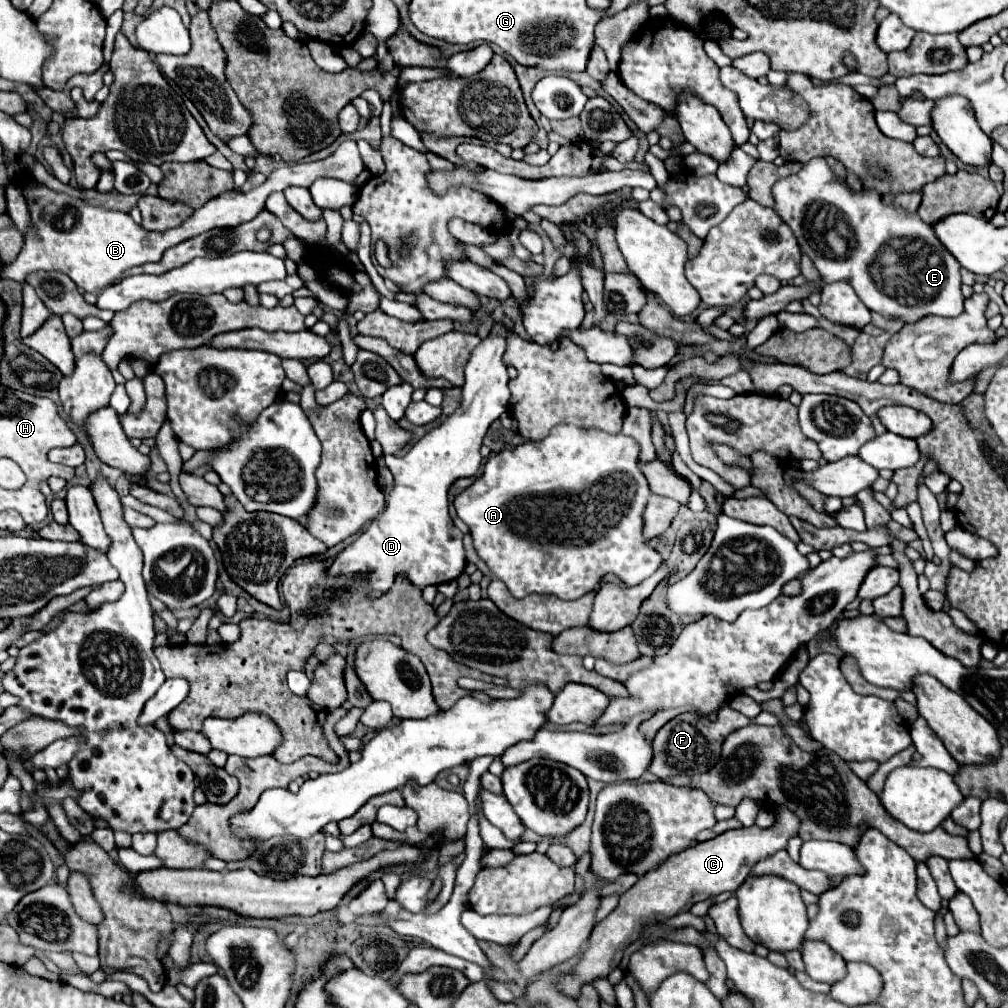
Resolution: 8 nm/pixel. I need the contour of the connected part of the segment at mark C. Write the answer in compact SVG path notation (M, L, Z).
M775 807L775 823L767 829L761 829L757 825L741 827L735 831L727 831L715 839L693 843L693 847L671 855L657 869L651 869L647 875L639 877L639 881L621 895L615 911L611 911L607 919L599 921L593 927L581 963L557 983L559 991L569 997L577 997L583 983L591 983L597 977L607 977L609 971L619 965L625 947L639 939L645 923L665 921L681 911L689 911L697 901L705 901L723 891L735 891L749 877L755 863L775 855L781 849L787 849L789 839L797 835L799 819L795 819L795 815L787 811L787 807Z

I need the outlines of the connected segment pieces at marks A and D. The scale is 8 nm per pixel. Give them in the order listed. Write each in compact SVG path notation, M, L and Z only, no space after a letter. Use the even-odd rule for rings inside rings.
M563 423L541 441L527 441L511 451L491 455L483 475L455 495L453 503L459 519L471 531L479 557L507 585L511 595L523 599L529 593L553 593L569 601L595 591L605 573L615 573L623 583L637 585L657 571L663 557L649 549L641 535L641 517L649 495L651 489L639 469L639 443L633 437L623 433L607 435L605 431Z
M485 337L473 351L465 367L463 403L439 427L421 437L405 455L387 455L385 463L395 477L395 487L387 495L385 511L371 521L371 525L343 549L331 573L369 573L373 595L383 595L393 577L405 573L419 589L425 585L439 585L457 579L467 565L463 549L463 533L453 525L447 511L447 489L459 477L475 477L481 465L481 441L489 425L507 411L509 375L503 363L505 339Z

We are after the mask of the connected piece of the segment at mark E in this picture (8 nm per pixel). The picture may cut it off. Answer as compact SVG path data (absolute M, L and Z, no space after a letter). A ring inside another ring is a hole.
M813 159L803 165L799 173L777 181L773 187L773 197L777 203L775 211L793 229L801 251L811 257L825 283L845 279L853 285L857 297L871 311L877 311L889 319L903 319L905 323L913 323L925 315L957 317L963 313L965 297L961 295L961 265L941 243L937 247L931 225L923 223L919 215L909 215L883 205L875 191L851 193L845 181L835 179L825 159Z

